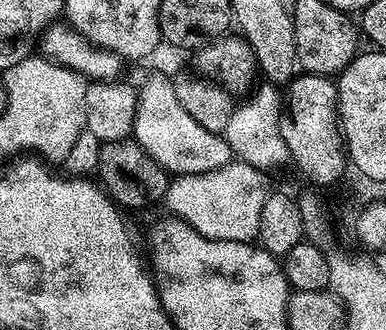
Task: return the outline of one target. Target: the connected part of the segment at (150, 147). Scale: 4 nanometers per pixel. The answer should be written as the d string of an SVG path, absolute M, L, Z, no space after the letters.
M160 73L146 78L144 86L139 86L136 98L136 117L132 123L132 137L144 148L146 155L150 155L150 159L154 159L154 163L158 163L170 175L214 171L233 160L230 147L224 141L223 136L206 131L206 127L194 123L194 119L178 103L178 95L174 95L173 78L163 77Z

